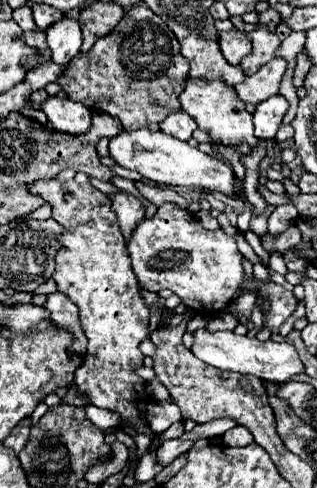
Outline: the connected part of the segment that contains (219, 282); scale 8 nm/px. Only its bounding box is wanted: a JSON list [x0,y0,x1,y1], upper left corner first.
[128,203,296,329]

